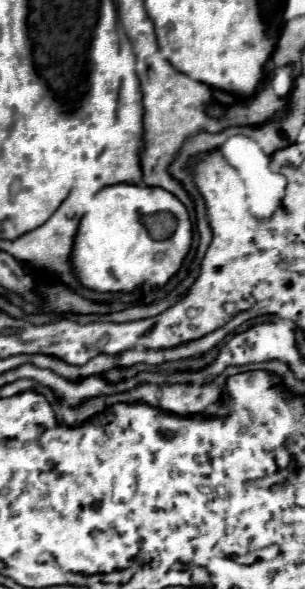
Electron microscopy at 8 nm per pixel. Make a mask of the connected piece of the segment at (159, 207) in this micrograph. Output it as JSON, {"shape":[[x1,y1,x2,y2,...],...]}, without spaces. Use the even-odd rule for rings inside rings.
{"shape":[[112,184,104,186,94,198,88,212,80,218,70,264,80,284,94,292,132,292,136,288,164,288,178,274,184,258,192,248,192,220,186,206,168,190,146,184],[154,214,174,218,172,230,154,232,146,222]]}

